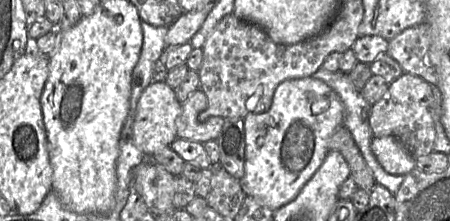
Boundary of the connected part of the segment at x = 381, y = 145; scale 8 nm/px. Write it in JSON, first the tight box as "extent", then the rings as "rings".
{"extent":[371,137,416,175],"rings":[[[374,137],[371,150],[379,164],[389,174],[407,175],[416,167],[416,158],[396,137]]]}

